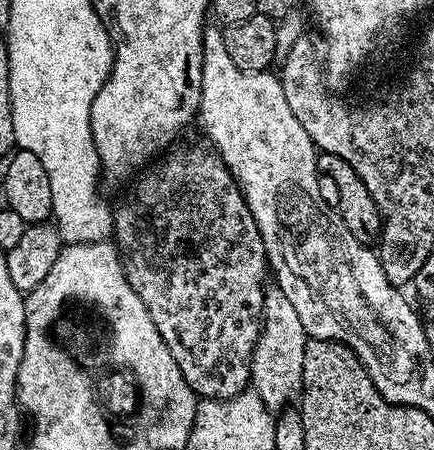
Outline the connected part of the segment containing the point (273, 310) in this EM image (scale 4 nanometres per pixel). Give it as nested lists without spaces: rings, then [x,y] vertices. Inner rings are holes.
[[[277,285],[267,286],[262,310],[262,332],[250,362],[250,382],[252,389],[260,393],[260,401],[264,401],[264,405],[272,413],[289,408],[293,404],[290,402],[299,398],[303,388],[302,374],[307,338],[304,325],[300,325],[300,317],[292,306],[292,301],[284,297]]]

